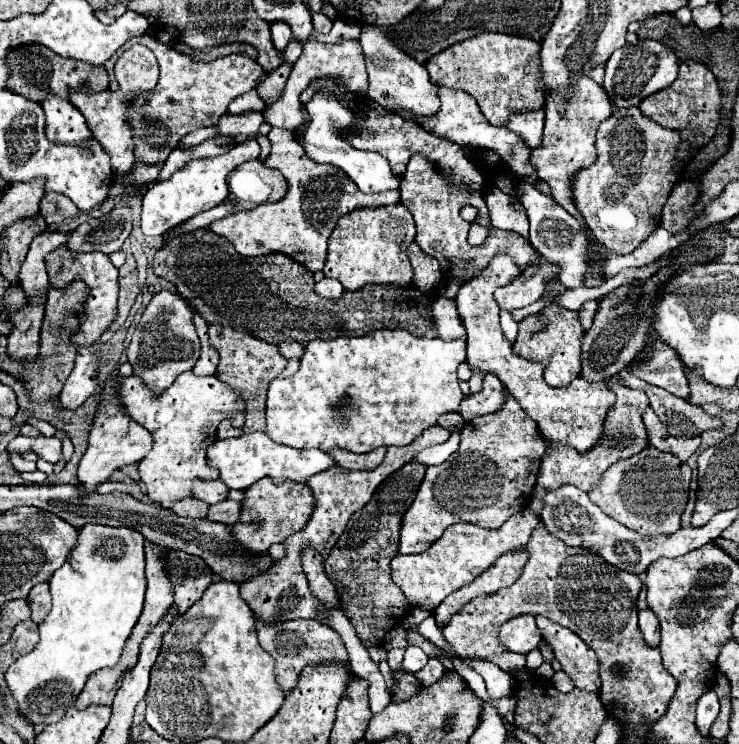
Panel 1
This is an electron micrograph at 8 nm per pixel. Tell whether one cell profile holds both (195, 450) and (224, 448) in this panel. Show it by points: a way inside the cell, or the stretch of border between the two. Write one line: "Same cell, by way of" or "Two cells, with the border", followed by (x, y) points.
Two cells, with the border (218, 438), (207, 449), (206, 456), (208, 464), (212, 468), (215, 468), (217, 469), (217, 471), (219, 471), (220, 478)

